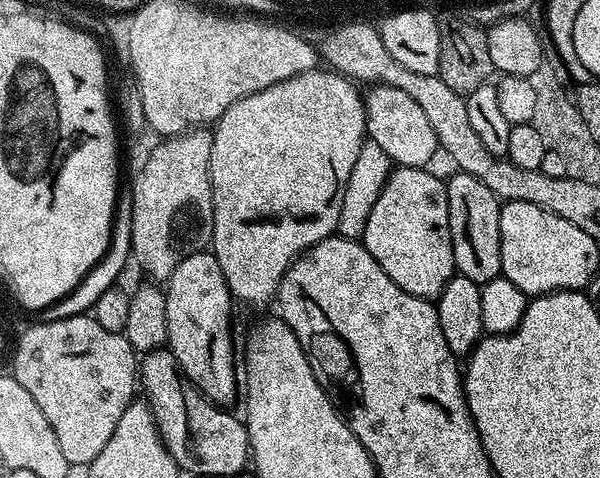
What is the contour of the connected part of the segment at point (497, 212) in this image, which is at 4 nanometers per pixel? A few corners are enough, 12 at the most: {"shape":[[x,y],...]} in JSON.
{"shape":[[475,175],[445,190],[460,276],[501,276],[502,202]]}

